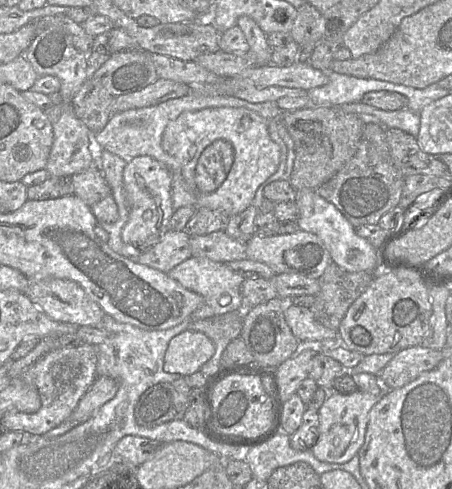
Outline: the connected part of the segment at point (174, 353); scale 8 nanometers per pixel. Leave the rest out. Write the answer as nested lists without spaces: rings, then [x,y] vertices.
[[[186,330],[174,336],[167,347],[164,371],[190,376],[202,368],[215,353],[213,342],[202,332]]]

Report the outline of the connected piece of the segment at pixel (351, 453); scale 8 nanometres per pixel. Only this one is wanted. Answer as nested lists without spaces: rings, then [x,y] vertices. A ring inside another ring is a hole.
[[[360,390],[347,395],[330,391],[318,410],[319,436],[311,449],[315,458],[322,462],[342,464],[357,455],[364,443],[369,412],[381,397]]]

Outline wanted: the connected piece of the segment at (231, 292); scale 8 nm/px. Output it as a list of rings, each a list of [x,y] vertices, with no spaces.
[[[190,257],[171,269],[167,275],[187,290],[203,297],[204,303],[193,312],[190,319],[206,319],[233,311],[243,311],[240,287],[245,280],[226,263],[206,257]]]

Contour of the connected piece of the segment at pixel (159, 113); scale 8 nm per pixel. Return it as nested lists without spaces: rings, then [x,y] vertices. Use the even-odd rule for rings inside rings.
[[[188,93],[178,98],[166,100],[158,105],[114,113],[102,131],[93,135],[94,149],[111,152],[122,158],[126,163],[138,156],[153,157],[165,165],[171,174],[171,198],[174,211],[183,206],[193,206],[196,205],[196,199],[186,186],[180,164],[162,148],[162,135],[166,126],[185,111],[198,111],[204,108],[216,107],[246,108],[246,104],[246,100],[235,96],[194,95]]]

